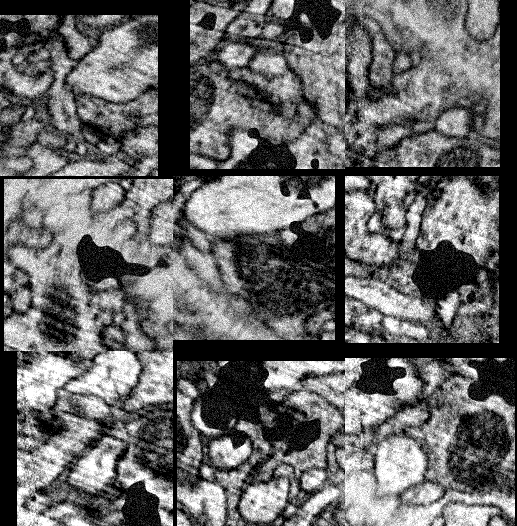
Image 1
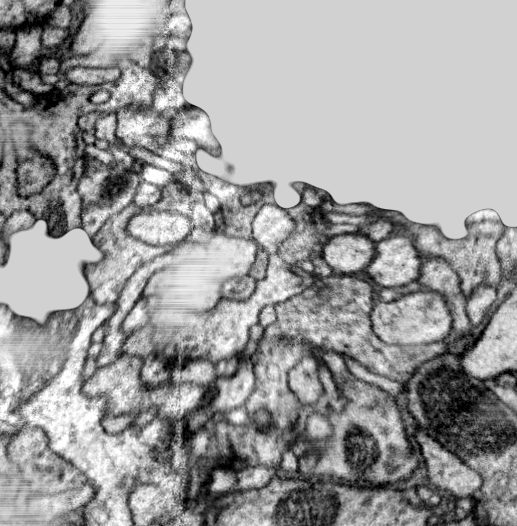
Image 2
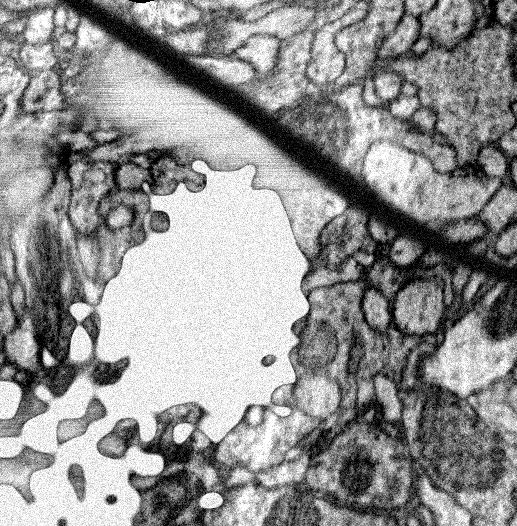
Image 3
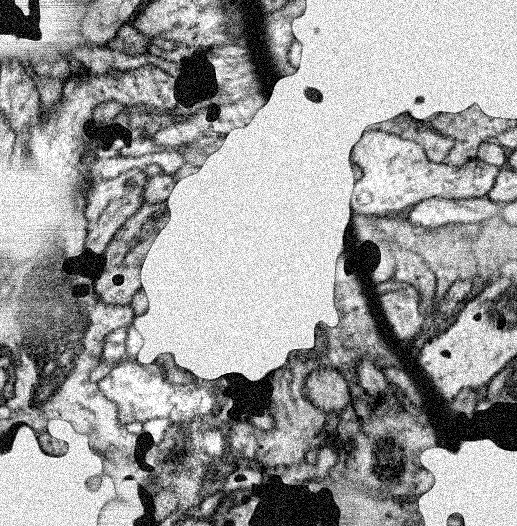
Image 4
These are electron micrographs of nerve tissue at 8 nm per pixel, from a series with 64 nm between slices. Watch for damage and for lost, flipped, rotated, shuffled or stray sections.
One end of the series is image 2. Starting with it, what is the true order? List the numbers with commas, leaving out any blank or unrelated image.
2, 4, 3, 1

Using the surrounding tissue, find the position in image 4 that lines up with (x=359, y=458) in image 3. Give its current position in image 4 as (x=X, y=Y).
(x=392, y=449)

